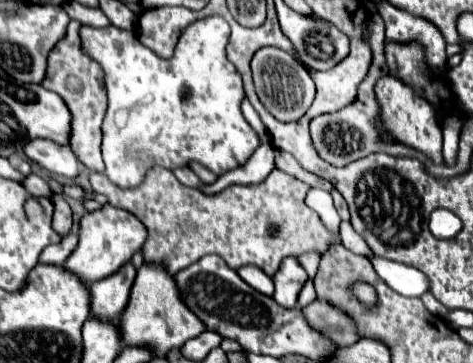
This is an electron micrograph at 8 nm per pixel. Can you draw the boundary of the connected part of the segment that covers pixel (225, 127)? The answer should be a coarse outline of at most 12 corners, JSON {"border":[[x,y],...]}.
{"border":[[222,17],[170,59],[114,25],[80,29],[104,69],[106,177],[224,175],[258,135]]}

